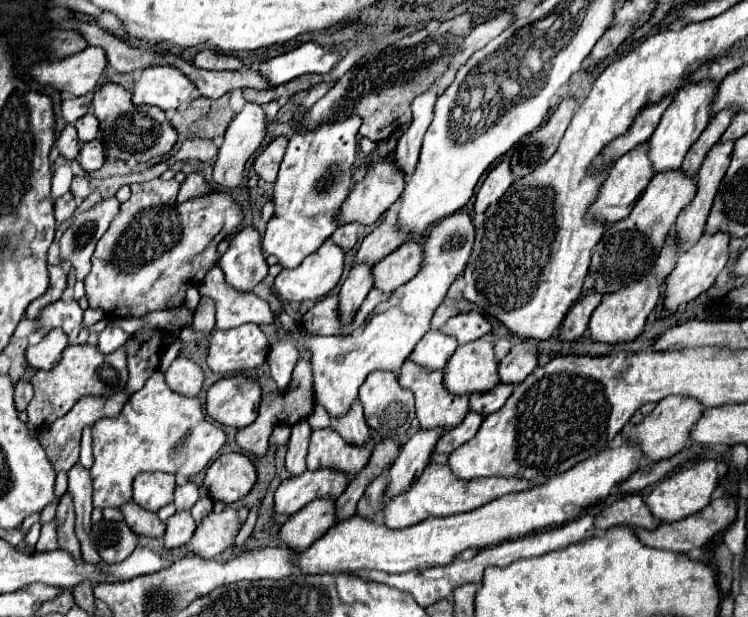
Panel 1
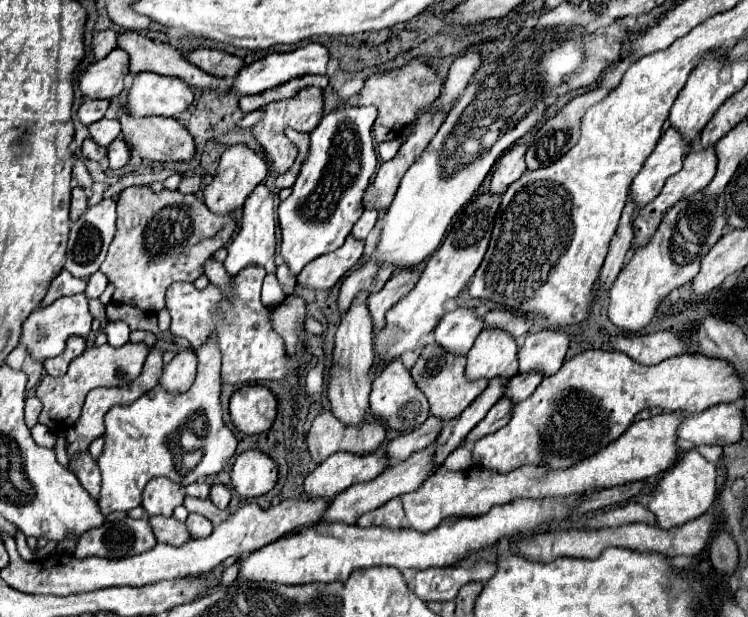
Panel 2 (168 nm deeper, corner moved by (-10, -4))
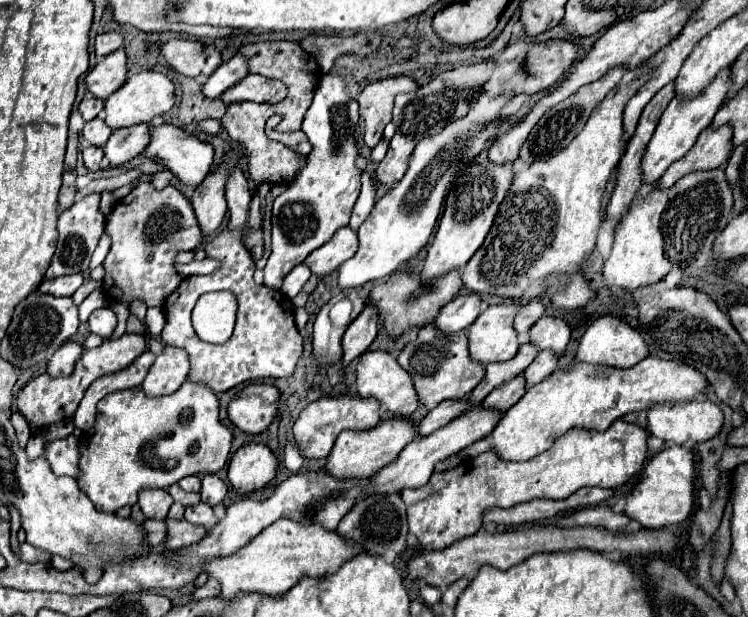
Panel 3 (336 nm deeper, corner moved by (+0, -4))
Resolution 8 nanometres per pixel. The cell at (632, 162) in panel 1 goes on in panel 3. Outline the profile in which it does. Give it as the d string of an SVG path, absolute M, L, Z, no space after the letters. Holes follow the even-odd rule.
M724 68L722 72L716 74L716 78L694 98L674 98L668 108L664 110L660 122L658 122L658 128L644 152L644 160L642 160L642 176L644 176L644 182L648 184L654 184L664 172L666 168L682 158L696 142L696 136L706 130L714 118L714 114L718 112L718 108L722 106L722 102L726 100L726 94L730 90L732 82L730 82L730 68Z

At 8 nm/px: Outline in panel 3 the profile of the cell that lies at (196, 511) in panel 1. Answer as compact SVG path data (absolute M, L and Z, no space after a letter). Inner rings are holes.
M206 474L206 476L202 478L200 496L202 496L202 500L206 500L208 504L212 504L212 506L220 504L220 502L224 500L226 492L228 492L228 486L226 486L216 474Z

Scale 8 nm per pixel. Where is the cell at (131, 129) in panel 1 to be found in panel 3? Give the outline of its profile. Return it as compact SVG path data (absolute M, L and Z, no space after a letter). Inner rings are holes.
M160 124L152 126L152 142L144 150L144 154L156 162L162 162L182 184L186 186L200 186L202 180L210 174L212 168L212 158L214 158L214 148L208 142L198 140L196 136L188 134L182 128L176 128L172 124Z

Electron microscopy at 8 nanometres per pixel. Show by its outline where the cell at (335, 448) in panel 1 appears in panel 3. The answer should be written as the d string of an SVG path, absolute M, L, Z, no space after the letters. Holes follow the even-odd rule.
M340 394L340 396L322 396L310 402L294 422L294 440L298 450L306 458L326 458L334 446L334 440L342 430L368 430L380 422L378 416L378 400L376 398L362 398L360 394Z

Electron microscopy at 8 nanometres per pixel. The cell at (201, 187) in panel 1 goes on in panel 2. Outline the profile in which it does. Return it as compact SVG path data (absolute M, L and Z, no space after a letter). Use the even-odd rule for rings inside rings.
M186 176L182 180L182 184L178 186L178 190L184 192L184 194L196 194L200 190L200 186L202 186L202 178L200 176Z

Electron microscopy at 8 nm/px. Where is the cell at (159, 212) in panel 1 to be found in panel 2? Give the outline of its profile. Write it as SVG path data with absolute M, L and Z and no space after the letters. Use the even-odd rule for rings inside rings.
M126 188L118 200L118 232L108 248L108 256L100 272L114 284L114 302L130 304L142 312L156 314L164 308L164 294L172 282L186 282L186 250L206 238L214 238L224 226L234 220L230 214L214 214L196 196L180 192L152 192L152 188Z

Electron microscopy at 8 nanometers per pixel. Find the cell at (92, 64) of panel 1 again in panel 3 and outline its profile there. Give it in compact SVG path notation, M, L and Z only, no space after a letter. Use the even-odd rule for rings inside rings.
M120 48L118 52L112 52L110 56L106 56L100 64L96 64L88 78L88 90L96 96L106 100L112 92L116 92L124 82L128 80L128 68L126 68L126 54L124 48Z

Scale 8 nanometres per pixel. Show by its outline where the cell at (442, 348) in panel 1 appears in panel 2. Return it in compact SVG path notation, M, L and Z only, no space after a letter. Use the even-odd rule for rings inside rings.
M456 308L442 316L440 324L434 330L434 340L446 352L454 356L466 356L472 348L476 336L480 334L480 318L470 308Z

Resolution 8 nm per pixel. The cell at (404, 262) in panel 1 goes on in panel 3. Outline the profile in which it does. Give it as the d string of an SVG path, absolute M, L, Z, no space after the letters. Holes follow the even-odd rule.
M366 306L360 316L348 326L342 338L342 366L346 368L352 360L356 360L360 354L368 350L368 346L374 342L378 332L378 314L374 306Z

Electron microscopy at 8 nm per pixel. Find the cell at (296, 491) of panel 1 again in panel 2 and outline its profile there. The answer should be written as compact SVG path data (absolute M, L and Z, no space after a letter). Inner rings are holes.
M384 446L368 456L354 456L348 452L332 454L304 480L304 494L308 498L332 500L352 484L374 480L386 470L380 452L384 452Z

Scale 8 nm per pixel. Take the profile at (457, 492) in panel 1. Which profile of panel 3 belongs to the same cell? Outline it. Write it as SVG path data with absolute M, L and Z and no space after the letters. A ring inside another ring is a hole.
M616 420L604 432L574 428L574 430L566 432L564 436L560 436L546 454L536 456L534 460L528 460L528 462L506 462L494 450L488 450L488 452L484 452L484 456L468 460L468 464L462 462L460 466L456 466L452 470L434 472L432 478L428 480L428 484L424 484L420 488L404 488L400 492L402 500L408 508L410 534L414 534L422 546L430 546L432 550L442 550L442 548L450 546L454 540L460 540L464 536L472 536L474 532L478 532L482 528L482 514L492 506L510 508L514 504L526 502L526 500L534 500L532 496L548 498L548 500L552 500L552 498L562 500L584 486L618 488L642 470L642 464L646 462L646 450L648 450L646 438L648 438L646 428L628 424L624 420Z

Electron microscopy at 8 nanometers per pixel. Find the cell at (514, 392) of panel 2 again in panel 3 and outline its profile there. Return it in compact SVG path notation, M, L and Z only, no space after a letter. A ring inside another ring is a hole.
M542 350L536 360L526 368L526 384L534 386L550 376L558 368L558 354L554 350Z

